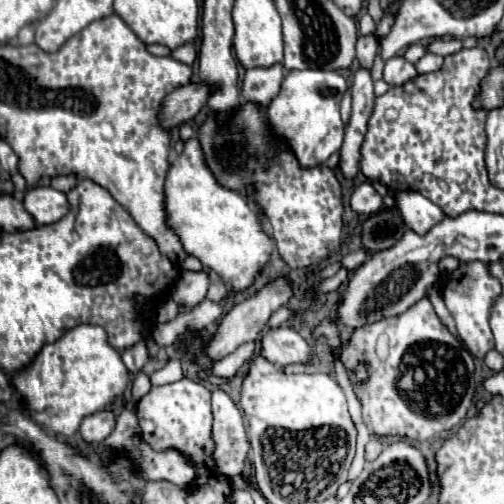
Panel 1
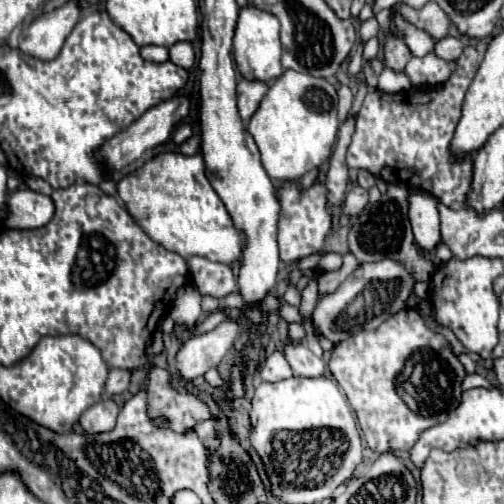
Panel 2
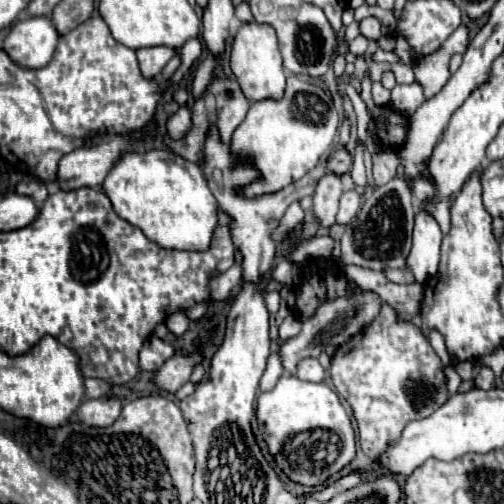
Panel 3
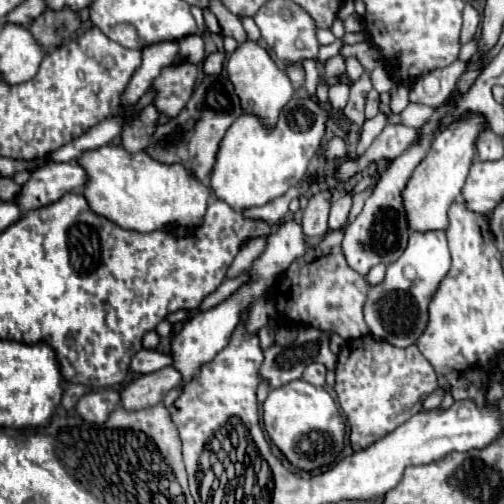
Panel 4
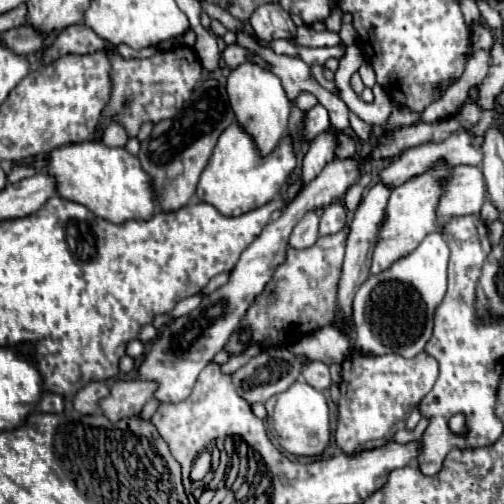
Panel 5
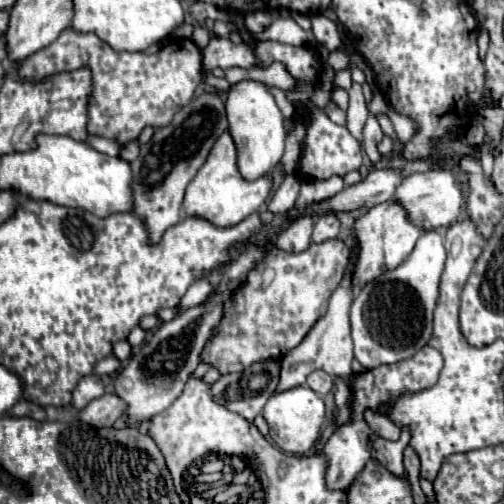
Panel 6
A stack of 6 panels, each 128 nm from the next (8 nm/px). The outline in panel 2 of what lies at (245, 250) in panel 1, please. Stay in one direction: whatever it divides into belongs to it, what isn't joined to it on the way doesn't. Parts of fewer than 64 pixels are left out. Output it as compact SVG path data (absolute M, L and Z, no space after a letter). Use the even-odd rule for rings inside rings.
M162 152L122 176L116 184L116 192L134 222L166 250L184 258L204 256L222 264L230 264L240 258L244 236L232 226L222 200L210 186L200 152L196 156Z

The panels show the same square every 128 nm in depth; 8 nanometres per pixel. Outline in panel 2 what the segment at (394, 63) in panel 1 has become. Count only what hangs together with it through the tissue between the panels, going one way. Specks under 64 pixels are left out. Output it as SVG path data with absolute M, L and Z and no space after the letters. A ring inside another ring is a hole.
M384 68L382 74L378 76L378 88L382 92L388 92L388 94L396 94L396 92L402 92L402 90L408 90L412 84L410 84L410 78L406 74L400 74L400 72L394 72L390 68Z

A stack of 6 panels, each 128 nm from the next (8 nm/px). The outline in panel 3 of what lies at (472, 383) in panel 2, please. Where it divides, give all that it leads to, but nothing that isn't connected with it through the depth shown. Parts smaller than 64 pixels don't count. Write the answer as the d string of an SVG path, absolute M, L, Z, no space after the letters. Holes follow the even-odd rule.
M448 364L448 366L444 368L444 376L446 376L446 388L448 388L448 394L454 394L454 392L458 390L458 386L460 386L460 376L458 376L458 372L454 370L452 364Z

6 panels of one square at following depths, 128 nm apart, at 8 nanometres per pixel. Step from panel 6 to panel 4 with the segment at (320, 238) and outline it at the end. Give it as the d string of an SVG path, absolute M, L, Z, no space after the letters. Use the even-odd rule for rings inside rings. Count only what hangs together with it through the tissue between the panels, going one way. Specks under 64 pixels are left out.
M346 194L346 196L338 198L336 202L332 202L330 218L328 218L328 228L330 228L330 230L342 228L342 226L346 224L346 218L348 218L350 206L352 206L352 198L350 198L350 194Z

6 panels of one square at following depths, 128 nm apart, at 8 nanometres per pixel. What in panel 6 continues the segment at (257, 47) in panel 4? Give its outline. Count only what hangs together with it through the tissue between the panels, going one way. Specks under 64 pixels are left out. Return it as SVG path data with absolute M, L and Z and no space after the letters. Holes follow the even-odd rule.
M244 80L230 88L226 100L226 114L228 114L228 132L236 144L238 152L238 172L244 180L258 180L268 176L272 168L278 166L284 154L284 116L278 110L272 94L268 92L264 82Z

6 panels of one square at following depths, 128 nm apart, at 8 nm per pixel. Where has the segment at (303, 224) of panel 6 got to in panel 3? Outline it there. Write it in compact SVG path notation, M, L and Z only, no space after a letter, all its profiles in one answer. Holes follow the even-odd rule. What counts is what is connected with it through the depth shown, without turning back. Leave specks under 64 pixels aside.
M328 174L318 182L316 192L314 192L312 212L322 228L330 228L336 222L334 218L338 212L340 196L342 196L342 182L336 174Z

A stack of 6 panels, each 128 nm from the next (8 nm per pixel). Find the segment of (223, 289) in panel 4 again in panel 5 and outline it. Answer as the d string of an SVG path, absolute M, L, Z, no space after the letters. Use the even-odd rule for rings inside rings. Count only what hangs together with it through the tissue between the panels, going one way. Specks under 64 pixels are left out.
M190 296L190 298L184 298L184 300L180 300L176 306L174 306L174 310L170 312L170 318L180 318L180 316L184 316L184 314L188 314L188 312L192 312L198 304L200 304L200 296Z

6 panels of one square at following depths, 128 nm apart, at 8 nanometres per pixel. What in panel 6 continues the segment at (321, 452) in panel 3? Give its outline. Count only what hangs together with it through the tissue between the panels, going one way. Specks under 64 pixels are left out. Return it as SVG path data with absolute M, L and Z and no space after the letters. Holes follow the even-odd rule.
M296 386L288 392L272 394L264 406L264 418L270 426L272 440L284 450L292 454L306 454L312 450L320 436L320 428L324 424L324 402L322 398L308 386Z

